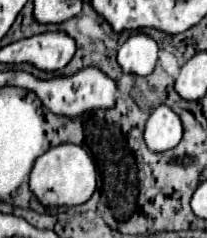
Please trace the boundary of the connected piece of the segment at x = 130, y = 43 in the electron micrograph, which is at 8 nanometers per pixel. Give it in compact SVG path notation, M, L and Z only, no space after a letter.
M133 33L117 51L117 61L125 73L149 75L155 67L159 47L147 33Z

